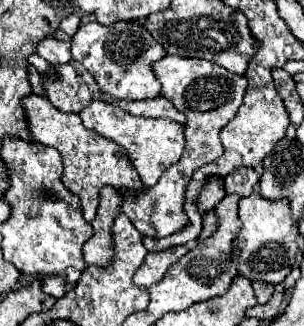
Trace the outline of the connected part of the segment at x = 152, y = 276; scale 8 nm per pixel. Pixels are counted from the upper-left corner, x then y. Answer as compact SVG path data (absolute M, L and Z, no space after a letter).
M195 238L183 246L177 246L177 248L171 248L171 250L161 250L159 254L147 254L145 256L145 262L139 266L139 270L135 272L133 276L133 282L137 286L143 286L143 288L151 288L155 286L155 282L161 282L165 272L169 270L169 266L173 262L177 262L183 254L187 254L189 250L193 250L201 240Z

